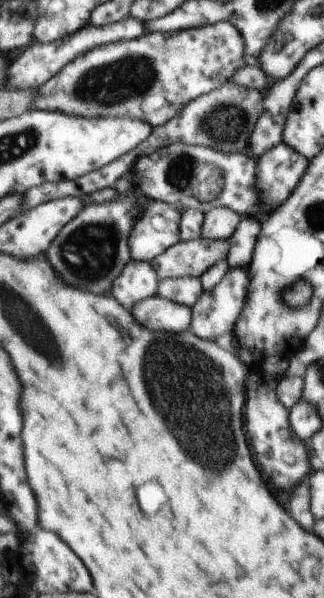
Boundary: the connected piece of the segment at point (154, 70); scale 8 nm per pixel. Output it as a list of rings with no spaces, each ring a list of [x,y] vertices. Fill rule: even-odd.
[[[218,22],[208,24],[201,28],[192,28],[182,30],[174,34],[162,32],[148,32],[142,37],[128,40],[126,42],[112,42],[108,45],[95,47],[94,50],[87,51],[78,59],[71,61],[64,69],[56,74],[54,78],[47,81],[44,85],[38,87],[38,97],[32,107],[38,110],[46,110],[48,112],[62,112],[71,116],[80,116],[85,118],[125,118],[131,117],[135,120],[148,122],[152,127],[157,128],[166,125],[169,120],[177,116],[191,101],[194,101],[198,96],[210,93],[212,90],[222,87],[232,79],[232,75],[246,65],[246,43],[241,31],[232,22]]]

